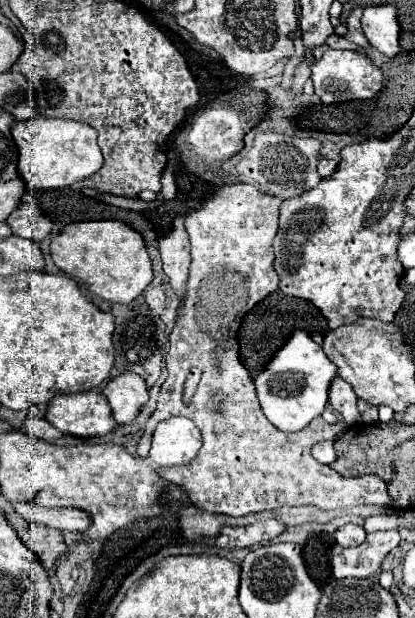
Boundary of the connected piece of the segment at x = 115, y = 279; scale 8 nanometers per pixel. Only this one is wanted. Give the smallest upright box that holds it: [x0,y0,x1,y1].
[50,221,152,303]

